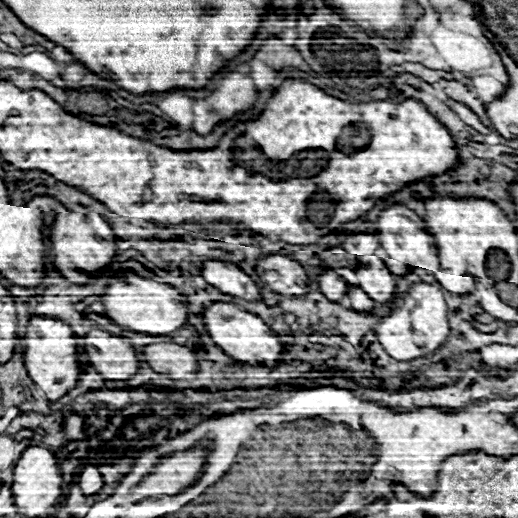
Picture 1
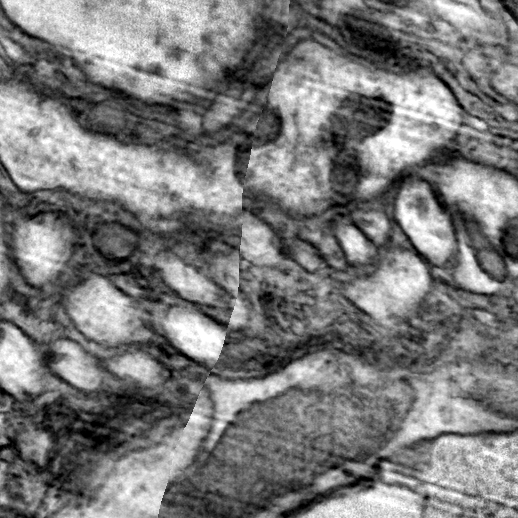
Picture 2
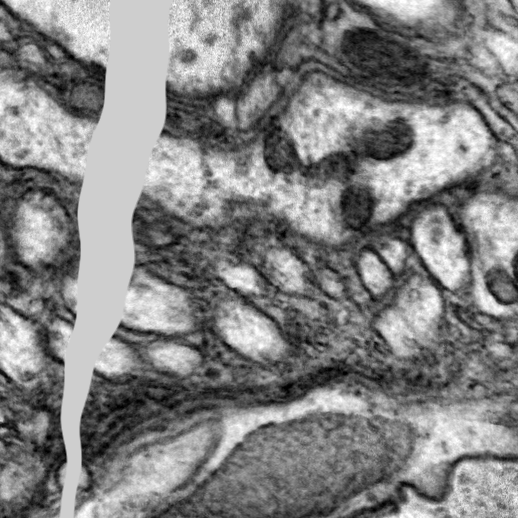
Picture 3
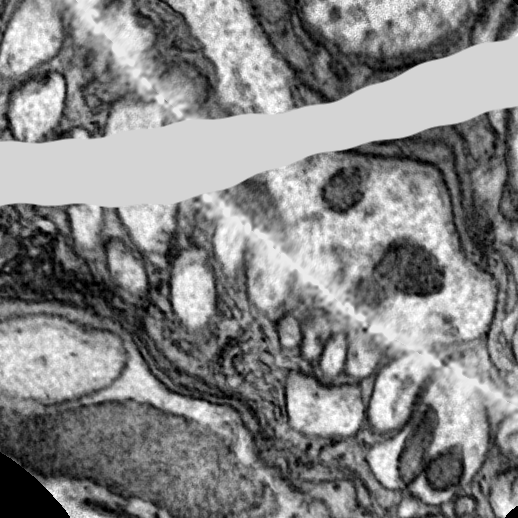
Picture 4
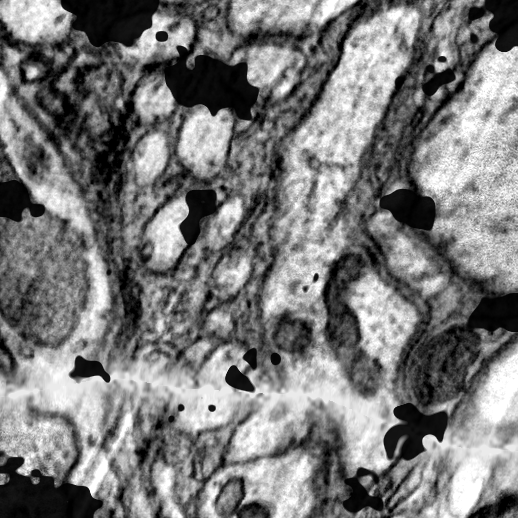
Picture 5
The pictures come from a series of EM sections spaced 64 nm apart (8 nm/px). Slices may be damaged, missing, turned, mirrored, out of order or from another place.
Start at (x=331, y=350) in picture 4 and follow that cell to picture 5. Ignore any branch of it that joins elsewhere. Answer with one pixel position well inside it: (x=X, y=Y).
(x=225, y=363)

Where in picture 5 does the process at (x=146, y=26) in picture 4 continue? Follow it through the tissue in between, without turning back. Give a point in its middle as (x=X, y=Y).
(x=261, y=73)

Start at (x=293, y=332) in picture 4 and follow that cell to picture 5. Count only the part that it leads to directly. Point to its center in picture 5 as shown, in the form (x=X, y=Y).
(x=219, y=323)

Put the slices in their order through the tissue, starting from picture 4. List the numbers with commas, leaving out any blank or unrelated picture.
4, 2, 3, 1, 5

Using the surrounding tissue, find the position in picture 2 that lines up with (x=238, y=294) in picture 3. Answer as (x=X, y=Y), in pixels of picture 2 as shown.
(x=196, y=307)

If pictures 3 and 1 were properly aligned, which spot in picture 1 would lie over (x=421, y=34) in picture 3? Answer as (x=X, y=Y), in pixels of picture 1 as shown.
(x=372, y=26)

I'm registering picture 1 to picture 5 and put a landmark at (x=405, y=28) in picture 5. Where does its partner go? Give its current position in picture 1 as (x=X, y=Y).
(x=10, y=106)

